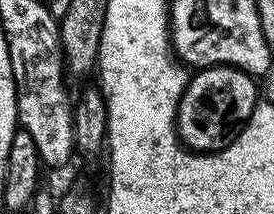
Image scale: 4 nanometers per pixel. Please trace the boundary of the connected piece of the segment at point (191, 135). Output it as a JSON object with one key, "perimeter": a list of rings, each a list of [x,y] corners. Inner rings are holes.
{"perimeter":[[[212,66],[197,70],[183,88],[177,109],[178,135],[183,144],[202,154],[226,148],[239,136],[258,102],[253,76],[238,67]]]}

